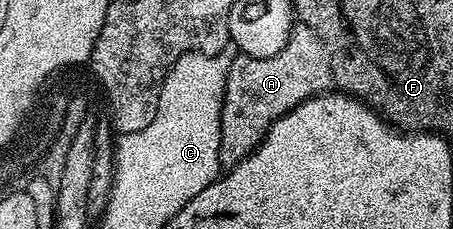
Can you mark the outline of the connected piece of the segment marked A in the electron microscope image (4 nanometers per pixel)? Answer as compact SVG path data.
M293 25L288 43L276 56L255 59L237 53L230 64L224 89L224 103L220 116L218 160L221 167L231 168L260 147L268 130L282 116L286 116L307 98L317 98L333 89L332 65L322 40L309 26Z

